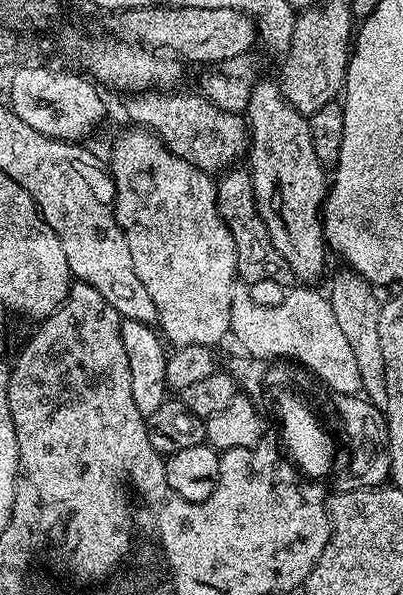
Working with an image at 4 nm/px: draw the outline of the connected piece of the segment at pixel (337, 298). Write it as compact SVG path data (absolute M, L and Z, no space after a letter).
M341 269L333 279L327 298L334 310L339 329L345 333L351 353L355 357L355 363L359 366L362 390L369 401L381 407L386 401L385 366L379 340L378 317L381 312L381 301L375 294L377 293L372 284L366 282L361 275L348 269Z

